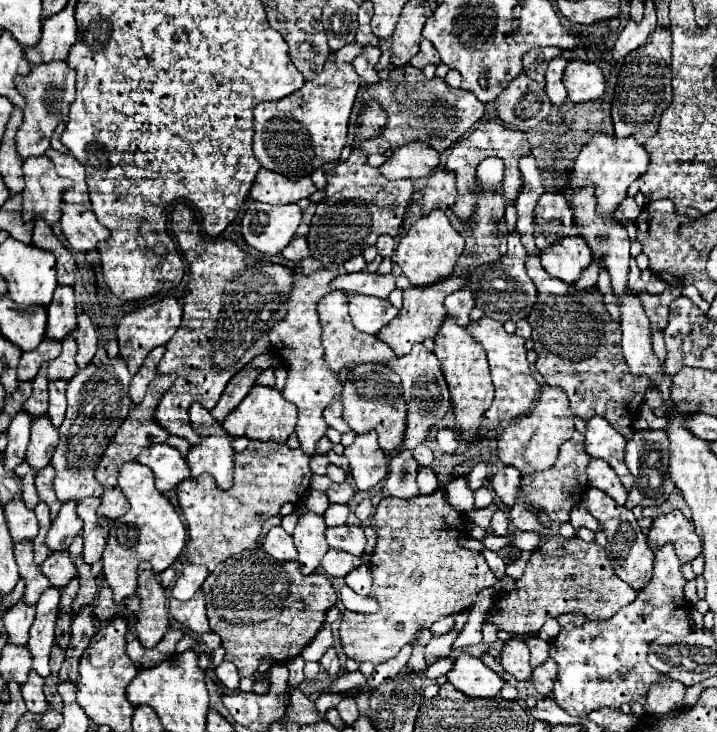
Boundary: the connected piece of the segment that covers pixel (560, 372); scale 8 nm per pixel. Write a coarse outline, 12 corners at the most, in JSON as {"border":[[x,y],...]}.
{"border":[[533,157],[517,233],[537,301],[527,315],[537,373],[575,417],[601,415],[629,441],[651,387],[631,377],[599,289],[539,265]]}

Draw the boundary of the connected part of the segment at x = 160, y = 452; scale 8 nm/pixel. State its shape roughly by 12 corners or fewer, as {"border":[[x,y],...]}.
{"border":[[167,443],[143,449],[137,463],[153,471],[161,493],[189,477],[185,459]]}

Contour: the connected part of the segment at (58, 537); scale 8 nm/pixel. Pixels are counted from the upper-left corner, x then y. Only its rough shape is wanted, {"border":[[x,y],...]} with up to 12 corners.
{"border":[[65,503],[51,525],[45,545],[51,553],[67,551],[83,531],[77,505]]}

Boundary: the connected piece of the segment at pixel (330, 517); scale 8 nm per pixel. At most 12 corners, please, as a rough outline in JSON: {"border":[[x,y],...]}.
{"border":[[329,505],[323,519],[327,527],[343,525],[347,505]]}

